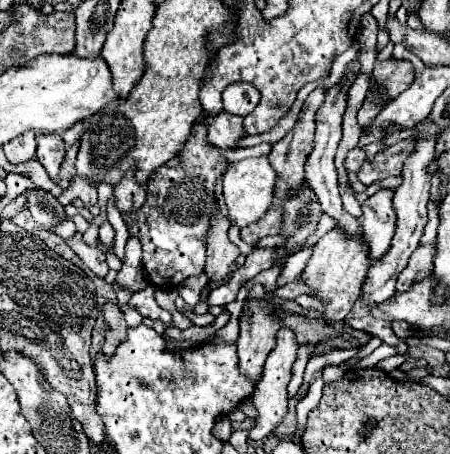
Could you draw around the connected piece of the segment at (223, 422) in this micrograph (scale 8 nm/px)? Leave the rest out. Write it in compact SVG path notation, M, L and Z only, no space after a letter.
M227 415L219 417L217 423L215 423L215 427L213 427L213 435L229 435L231 437L231 433L233 433L233 427L231 427L229 417Z

